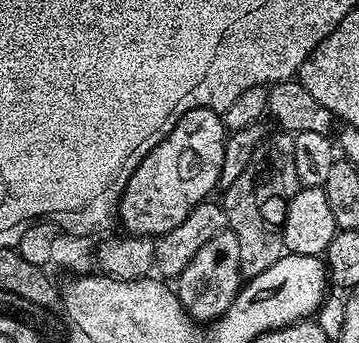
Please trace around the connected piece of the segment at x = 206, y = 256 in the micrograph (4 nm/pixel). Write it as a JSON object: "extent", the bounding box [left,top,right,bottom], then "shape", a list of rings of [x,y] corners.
{"extent":[177,231,245,322],"shape":[[[225,231],[212,238],[193,257],[193,262],[177,277],[177,295],[183,309],[196,322],[210,322],[223,316],[225,310],[235,301],[245,277],[241,270],[241,245],[237,243],[237,234]]]}

